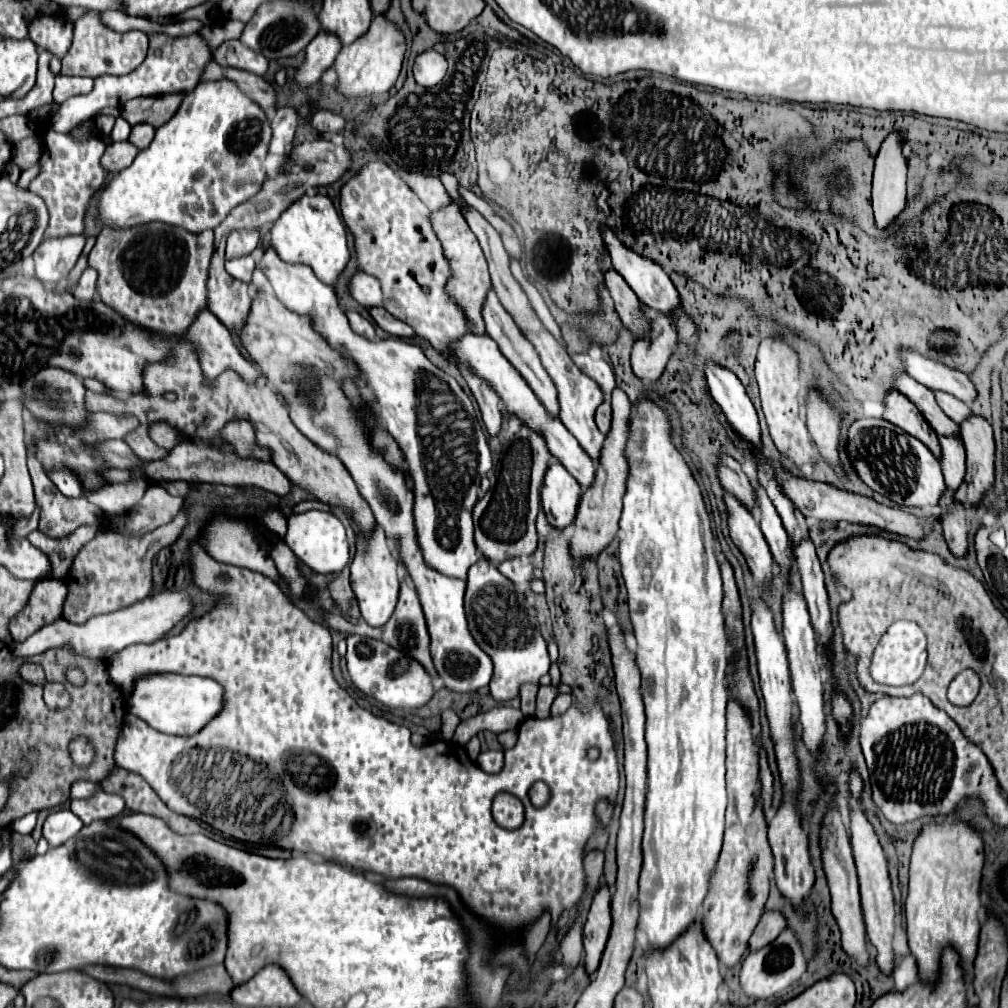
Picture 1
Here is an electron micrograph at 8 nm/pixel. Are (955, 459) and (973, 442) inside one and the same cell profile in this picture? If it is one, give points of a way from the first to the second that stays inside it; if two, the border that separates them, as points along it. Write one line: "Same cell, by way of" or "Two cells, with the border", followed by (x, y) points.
Two cells, with the border (953, 492), (956, 492), (963, 484), (963, 479), (966, 477), (967, 472), (966, 453), (961, 439)

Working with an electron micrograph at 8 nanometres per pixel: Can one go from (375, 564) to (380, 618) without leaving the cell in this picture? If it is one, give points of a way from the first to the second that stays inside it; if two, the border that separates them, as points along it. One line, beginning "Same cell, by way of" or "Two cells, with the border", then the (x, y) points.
Same cell, by way of (372, 591)

